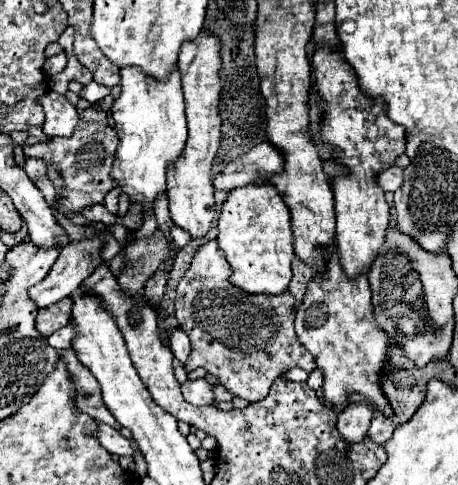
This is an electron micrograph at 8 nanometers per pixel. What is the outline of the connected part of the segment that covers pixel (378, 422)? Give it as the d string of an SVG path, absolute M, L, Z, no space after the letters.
M374 416L372 422L370 422L370 430L368 430L368 436L372 442L376 444L384 444L392 432L394 432L396 424L392 420L386 420L386 418L380 418L380 416Z

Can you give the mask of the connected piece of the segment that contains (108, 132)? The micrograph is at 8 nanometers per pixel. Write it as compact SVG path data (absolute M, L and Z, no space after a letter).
M86 108L80 110L78 114L80 114L80 124L72 138L50 138L48 142L38 142L36 138L30 136L24 146L26 156L44 158L46 164L56 166L56 170L64 176L64 190L62 190L62 198L58 200L58 210L64 214L80 212L86 206L102 202L106 192L114 188L112 178L108 178L108 172L112 168L114 152L118 146L116 130L108 124L106 114L100 110Z

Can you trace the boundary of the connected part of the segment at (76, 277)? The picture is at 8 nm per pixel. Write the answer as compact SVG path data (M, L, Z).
M92 238L84 242L74 240L68 244L68 248L62 248L48 276L28 290L30 300L36 302L36 306L42 310L70 296L82 284L88 272L96 268L96 260L102 260L100 246L102 240Z

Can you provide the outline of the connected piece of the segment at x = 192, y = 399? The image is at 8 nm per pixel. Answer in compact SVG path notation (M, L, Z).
M186 380L182 384L182 394L194 406L210 406L210 404L214 404L212 386L206 380Z

